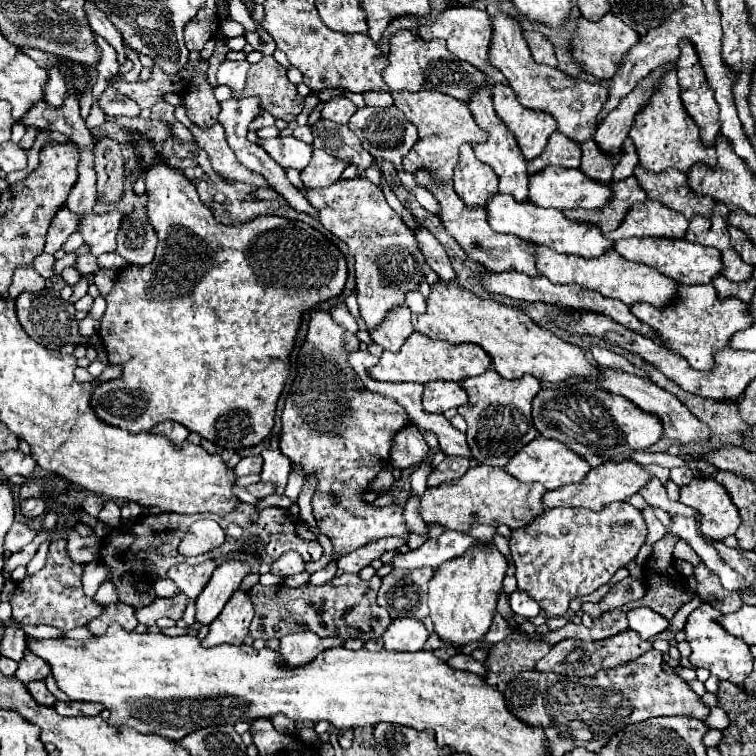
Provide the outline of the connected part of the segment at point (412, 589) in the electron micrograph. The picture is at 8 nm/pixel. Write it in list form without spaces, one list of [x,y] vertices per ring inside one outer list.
[[[437,568],[417,570],[393,570],[383,578],[377,594],[377,604],[387,608],[389,616],[395,618],[417,618],[429,616],[427,606],[427,582],[433,578]]]

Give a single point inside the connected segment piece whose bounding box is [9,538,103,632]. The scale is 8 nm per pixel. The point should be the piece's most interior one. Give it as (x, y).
(54, 595)

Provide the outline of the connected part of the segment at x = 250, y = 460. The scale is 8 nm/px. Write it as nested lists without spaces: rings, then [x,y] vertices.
[[[247,456],[247,458],[241,458],[239,464],[233,468],[237,476],[245,476],[245,474],[259,474],[261,472],[261,456]]]

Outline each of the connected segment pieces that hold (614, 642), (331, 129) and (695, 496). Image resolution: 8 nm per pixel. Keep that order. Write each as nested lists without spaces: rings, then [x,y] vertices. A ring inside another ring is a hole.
[[[625,630],[621,634],[609,636],[605,640],[595,640],[595,642],[567,638],[567,640],[561,640],[559,644],[551,646],[549,654],[545,658],[541,658],[535,668],[541,672],[557,672],[557,674],[565,674],[565,676],[591,676],[593,672],[599,672],[603,668],[613,668],[617,664],[635,660],[641,654],[649,652],[651,648],[653,648],[653,640],[641,640],[637,636],[637,632],[633,632],[633,630]]]
[[[319,118],[313,126],[313,146],[323,148],[325,152],[333,154],[335,158],[355,162],[359,166],[359,174],[367,170],[367,166],[373,162],[369,152],[361,146],[357,136],[349,130],[347,124],[337,124],[333,120]]]
[[[693,478],[681,488],[681,502],[701,512],[701,530],[709,540],[725,540],[741,526],[735,508],[723,484],[709,478]]]

